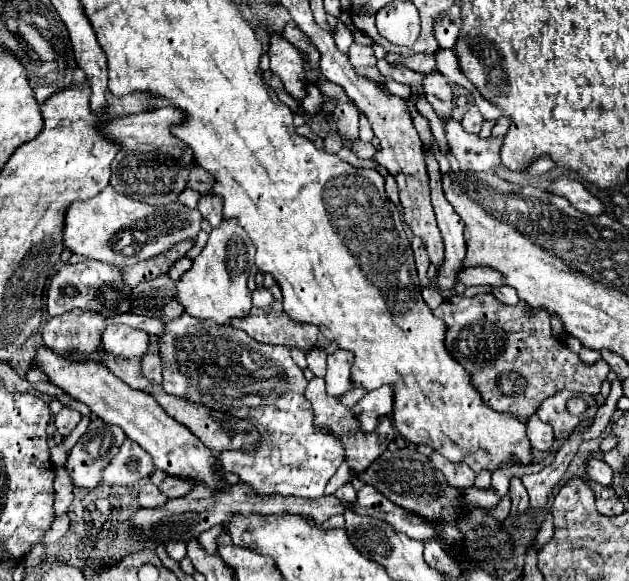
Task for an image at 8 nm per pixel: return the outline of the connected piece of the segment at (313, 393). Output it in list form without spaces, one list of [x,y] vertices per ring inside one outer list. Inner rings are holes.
[[[313,378],[305,390],[305,398],[311,402],[313,406],[313,412],[315,412],[315,428],[323,428],[323,430],[329,430],[333,436],[339,436],[343,448],[345,448],[345,460],[349,464],[351,470],[355,470],[357,474],[365,472],[369,468],[369,464],[373,460],[377,460],[389,446],[389,442],[395,438],[395,428],[391,424],[389,418],[381,418],[375,432],[371,434],[363,434],[359,428],[357,428],[357,418],[353,416],[351,408],[343,406],[339,402],[339,398],[335,396],[329,396],[325,392],[325,380],[323,378]]]

